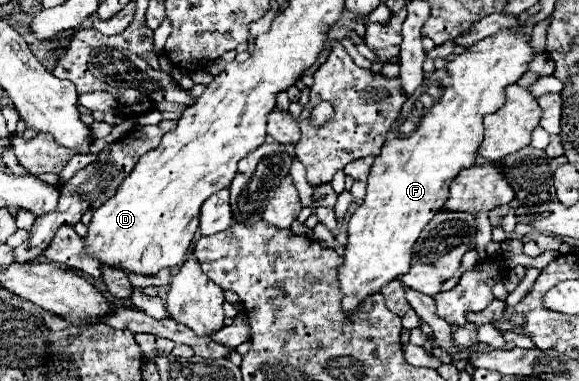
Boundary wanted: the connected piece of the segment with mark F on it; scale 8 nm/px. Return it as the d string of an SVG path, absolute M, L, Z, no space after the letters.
M520 26L516 30L504 28L472 44L444 68L426 76L418 92L404 102L372 166L368 194L348 222L344 264L338 270L344 292L342 308L346 312L356 310L362 298L378 292L400 274L406 274L412 246L424 226L448 200L450 182L460 170L476 162L478 146L484 138L482 118L500 110L506 100L504 88L516 84L528 72L528 64L536 56L530 40L532 36L526 36Z

